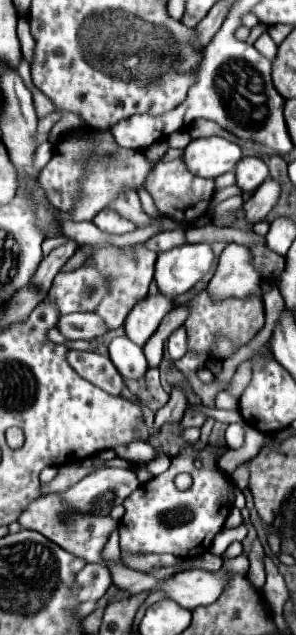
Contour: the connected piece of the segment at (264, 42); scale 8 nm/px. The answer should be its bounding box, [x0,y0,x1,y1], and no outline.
[254,33,278,57]

